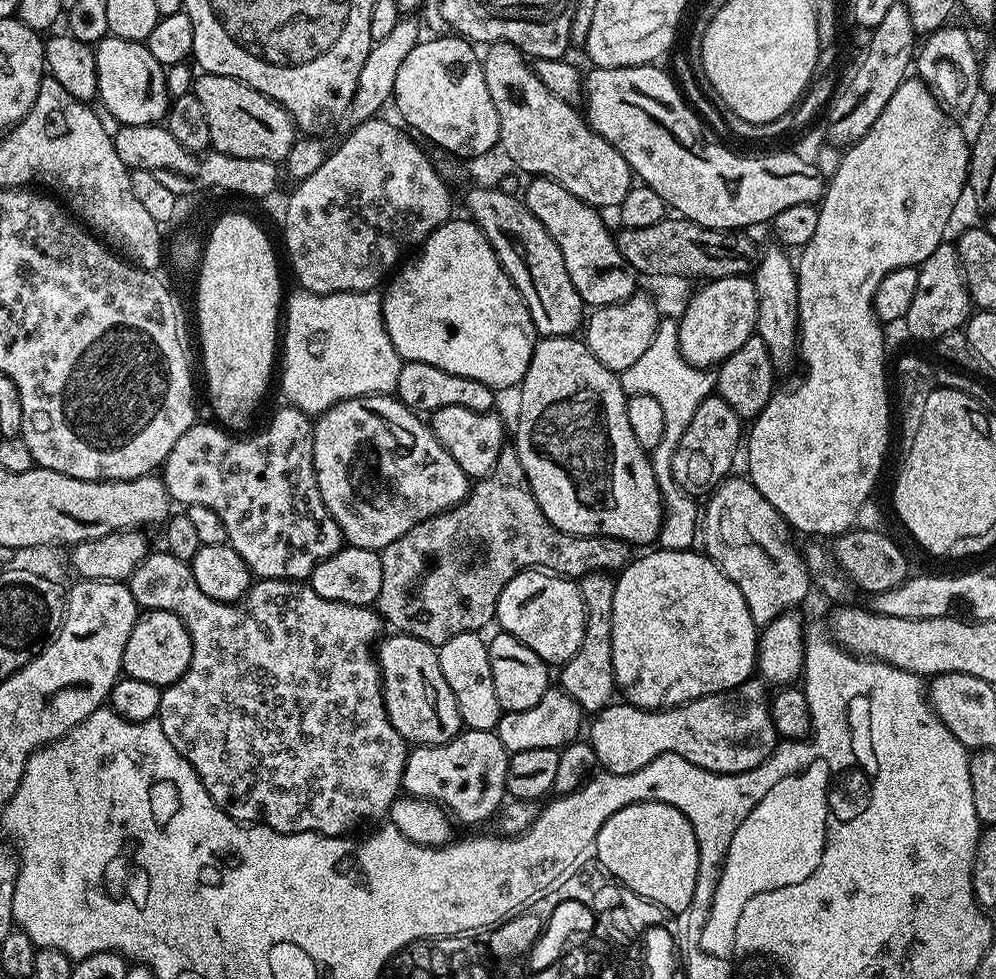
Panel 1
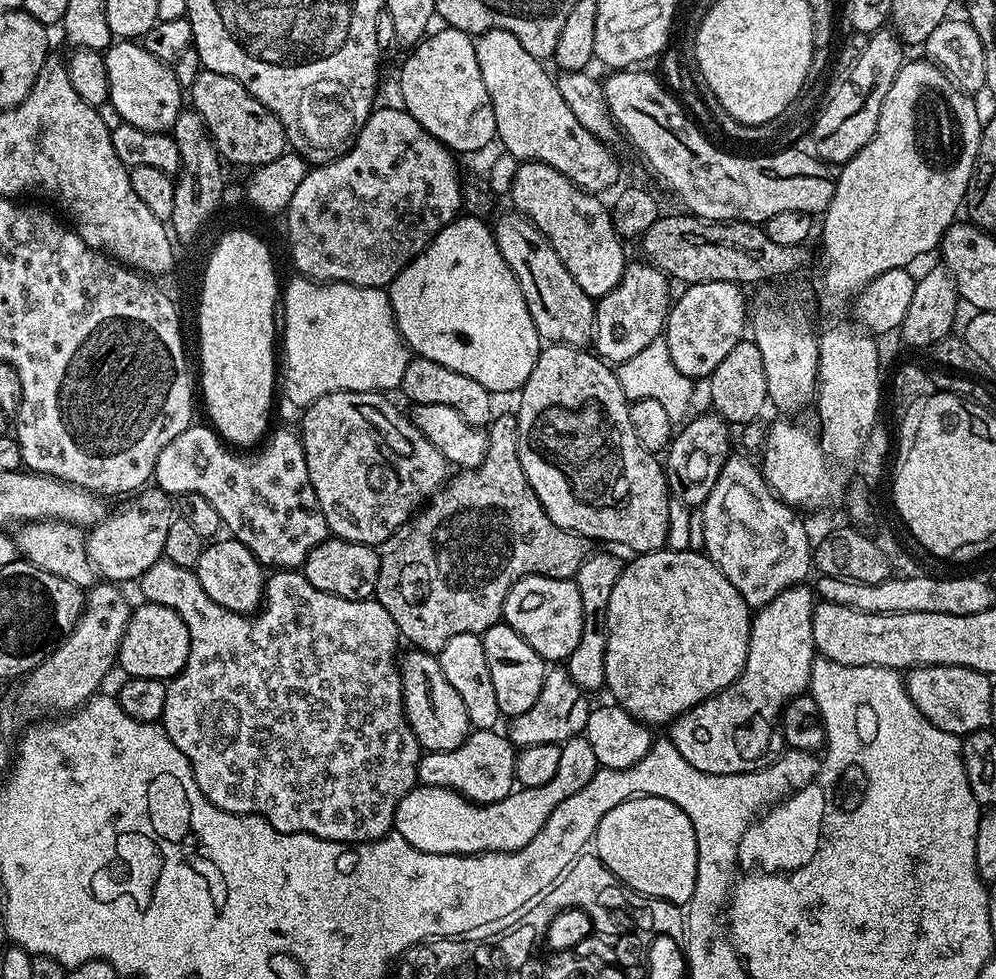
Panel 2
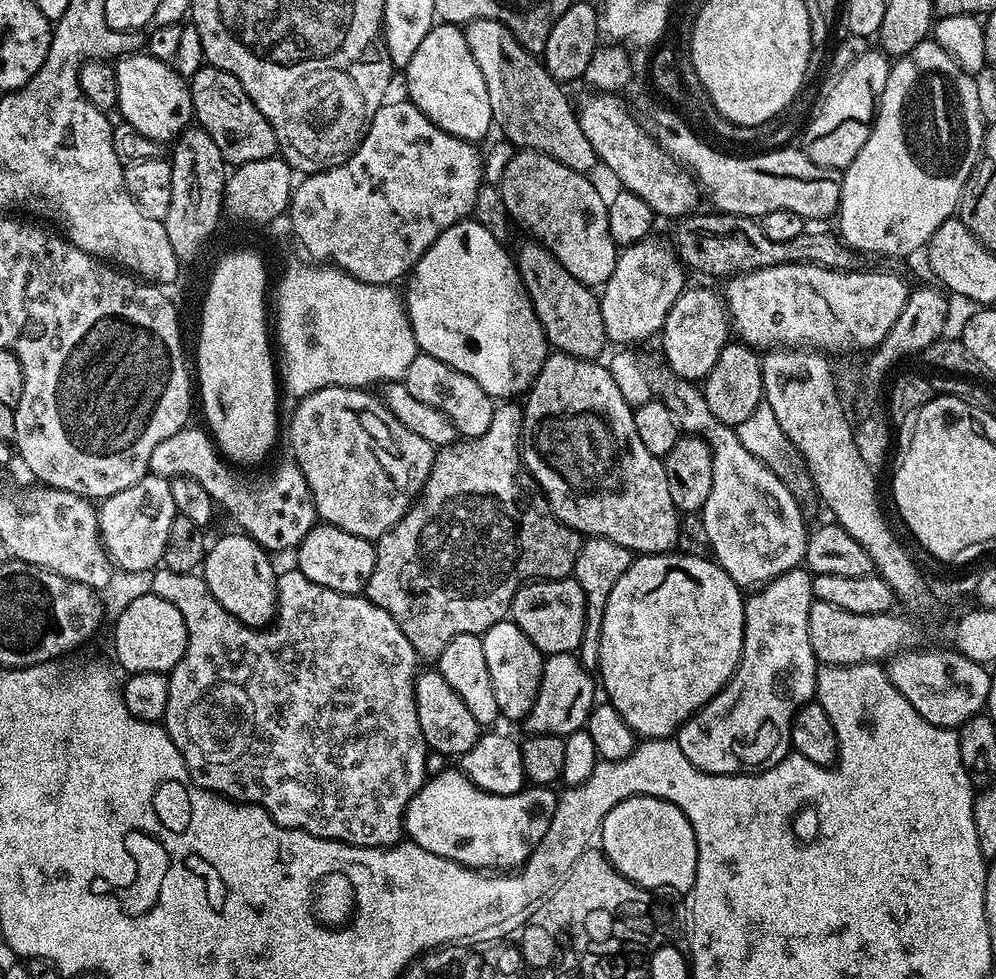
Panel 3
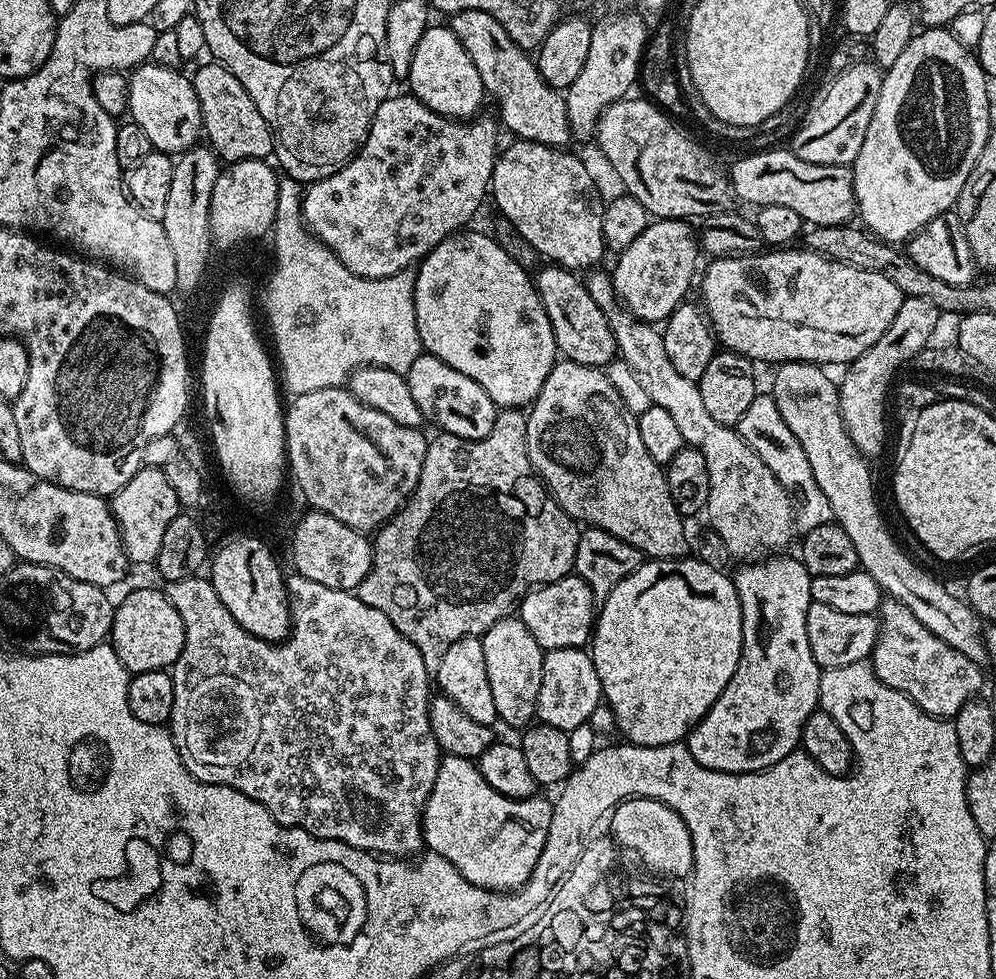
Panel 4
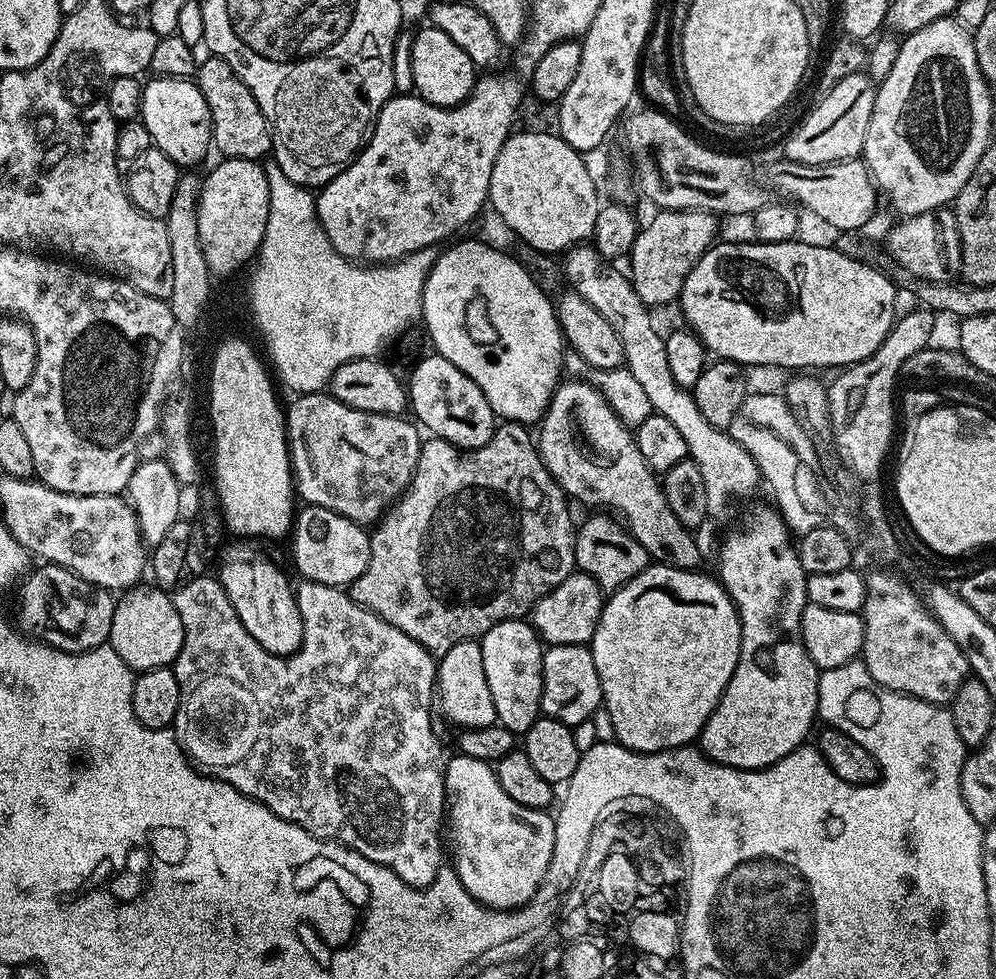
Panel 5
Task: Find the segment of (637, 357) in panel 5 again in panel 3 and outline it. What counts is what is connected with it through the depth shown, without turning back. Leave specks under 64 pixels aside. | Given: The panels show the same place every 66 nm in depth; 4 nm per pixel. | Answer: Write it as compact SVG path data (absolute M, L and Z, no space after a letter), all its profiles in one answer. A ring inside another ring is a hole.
M679 378L671 381L672 389L662 396L663 402L676 415L676 422L685 433L693 436L701 436L710 446L714 458L714 486L710 486L710 498L706 498L702 509L704 516L704 536L712 547L711 555L722 570L742 590L755 590L763 588L774 578L786 574L790 570L801 567L804 564L806 554L806 542L810 531L809 525L804 525L804 512L801 501L796 495L742 442L738 442L738 434L735 427L730 424L718 422L714 414L704 401L704 393L695 383Z

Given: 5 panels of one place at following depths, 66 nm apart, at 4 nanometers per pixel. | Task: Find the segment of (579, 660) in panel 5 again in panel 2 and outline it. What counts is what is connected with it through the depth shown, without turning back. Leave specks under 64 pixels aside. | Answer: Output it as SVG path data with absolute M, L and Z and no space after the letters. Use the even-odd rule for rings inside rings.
M552 666L544 673L542 690L534 706L526 710L526 714L518 714L507 721L506 735L510 743L517 749L529 748L535 744L563 745L572 736L583 733L590 711L589 697L584 689L570 678L567 667Z

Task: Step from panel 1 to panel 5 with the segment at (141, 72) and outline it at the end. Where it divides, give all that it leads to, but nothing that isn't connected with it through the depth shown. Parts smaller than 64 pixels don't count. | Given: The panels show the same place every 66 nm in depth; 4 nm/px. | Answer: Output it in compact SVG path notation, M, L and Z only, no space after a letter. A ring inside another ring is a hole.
M156 76L143 85L143 90L138 119L146 126L153 145L181 169L195 169L192 167L213 147L210 106L206 106L206 98L202 98L195 79Z

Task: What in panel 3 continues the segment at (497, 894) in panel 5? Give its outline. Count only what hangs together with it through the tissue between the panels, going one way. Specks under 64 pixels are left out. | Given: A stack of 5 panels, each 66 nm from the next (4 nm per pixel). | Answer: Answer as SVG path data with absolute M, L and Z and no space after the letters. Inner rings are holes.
M459 770L437 771L429 775L423 788L410 798L404 811L404 831L411 843L430 850L447 860L458 862L467 868L477 870L515 870L528 861L534 849L543 841L546 830L556 809L557 793L548 786L525 786L514 794L490 794L465 776Z

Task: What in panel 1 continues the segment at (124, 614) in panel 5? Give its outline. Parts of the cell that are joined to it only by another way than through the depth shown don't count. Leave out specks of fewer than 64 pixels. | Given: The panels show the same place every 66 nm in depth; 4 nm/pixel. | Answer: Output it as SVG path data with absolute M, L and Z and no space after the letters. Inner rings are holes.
M144 610L137 615L134 630L130 630L130 642L126 642L122 672L130 678L142 678L142 682L167 686L184 674L191 657L192 643L182 621L166 610Z

